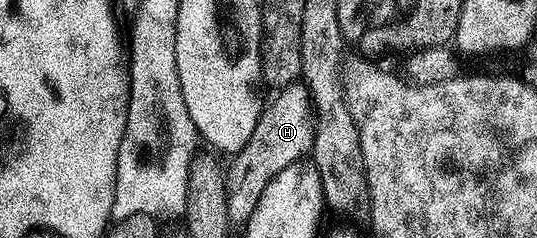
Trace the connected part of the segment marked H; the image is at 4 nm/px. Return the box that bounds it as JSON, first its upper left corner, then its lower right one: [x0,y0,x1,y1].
[224,83,316,222]

